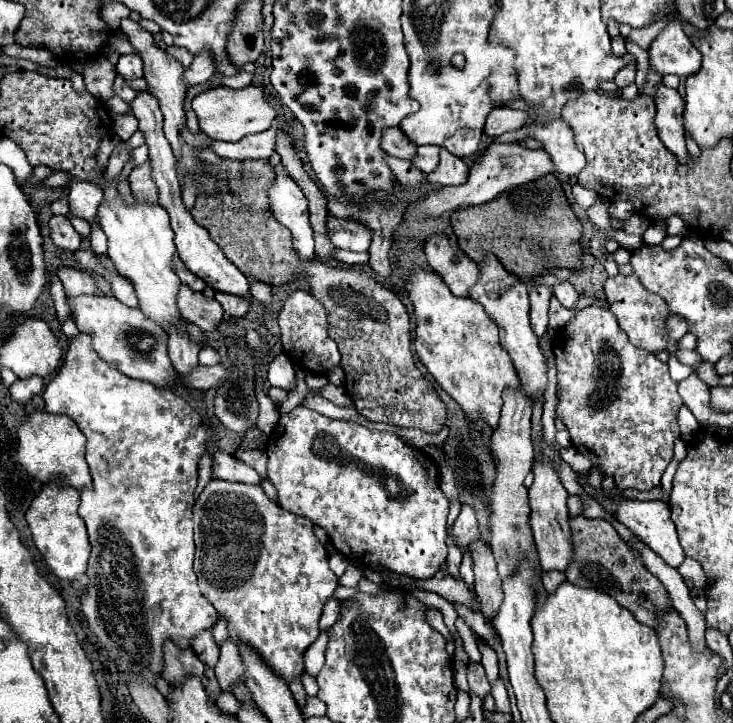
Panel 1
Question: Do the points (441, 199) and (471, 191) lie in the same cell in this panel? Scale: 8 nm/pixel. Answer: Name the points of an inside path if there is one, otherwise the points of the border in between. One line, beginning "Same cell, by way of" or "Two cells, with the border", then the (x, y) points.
Same cell, by way of (456, 197)

